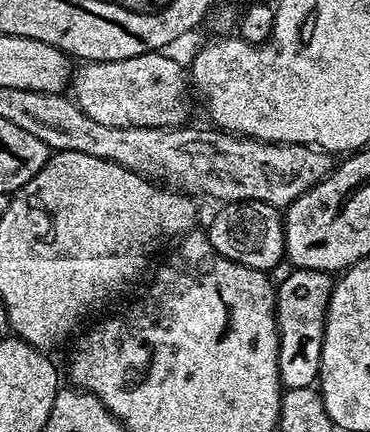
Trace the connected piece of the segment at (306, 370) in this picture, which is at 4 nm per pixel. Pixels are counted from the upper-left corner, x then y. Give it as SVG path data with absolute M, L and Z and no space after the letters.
M294 269L289 273L291 275L283 283L277 284L274 300L274 315L278 319L278 372L283 388L300 389L315 386L322 364L326 310L332 279L324 271Z

